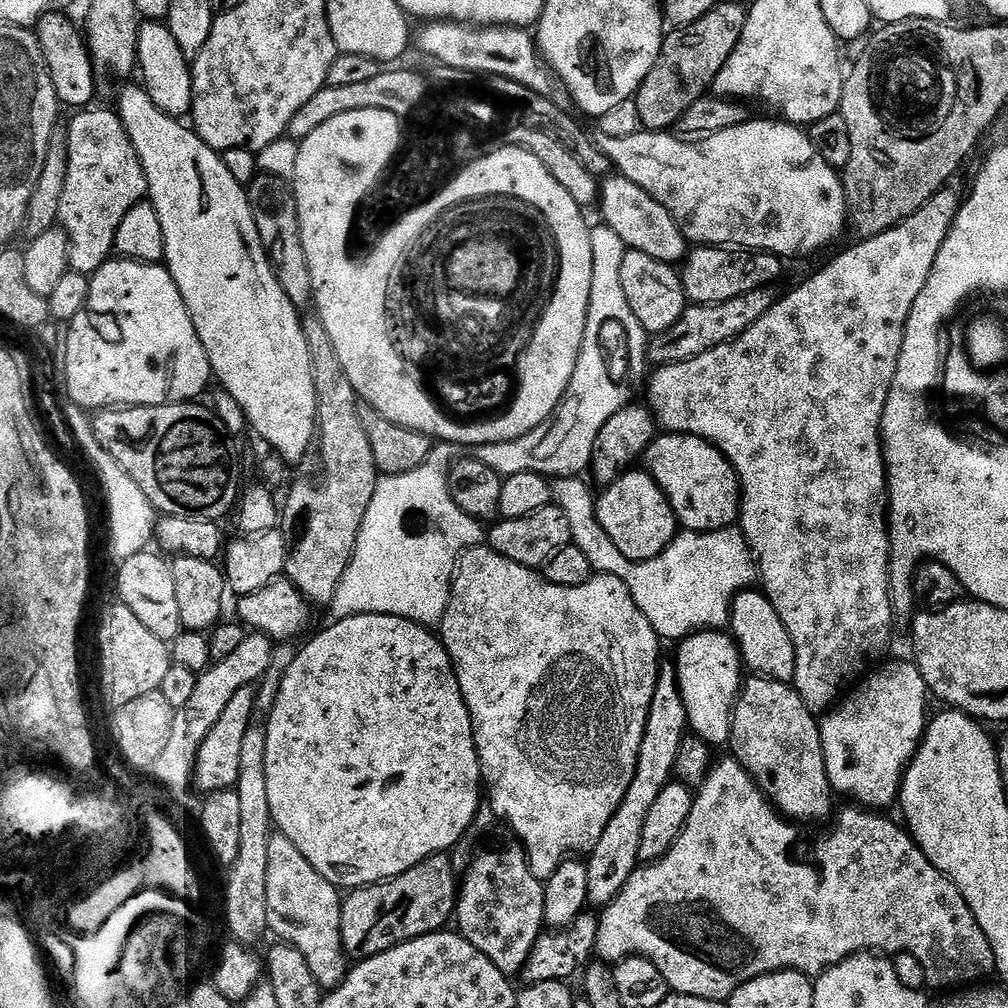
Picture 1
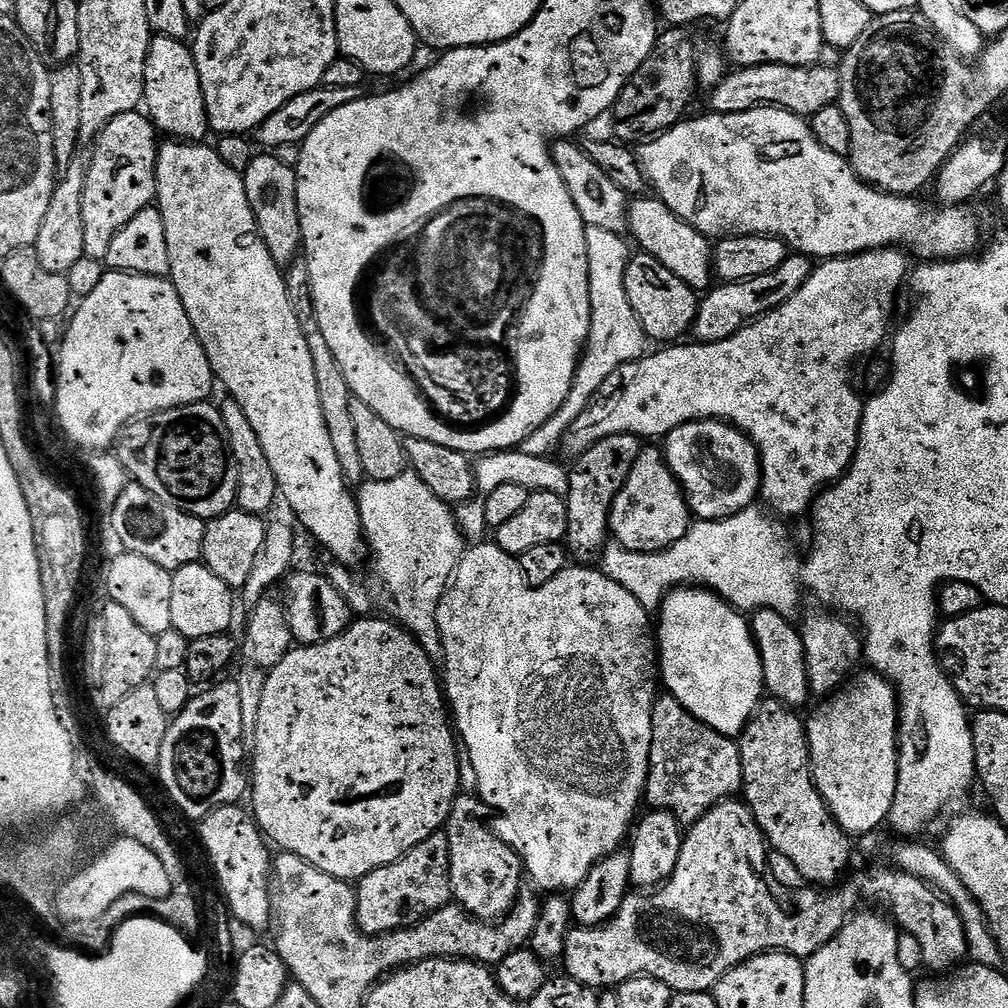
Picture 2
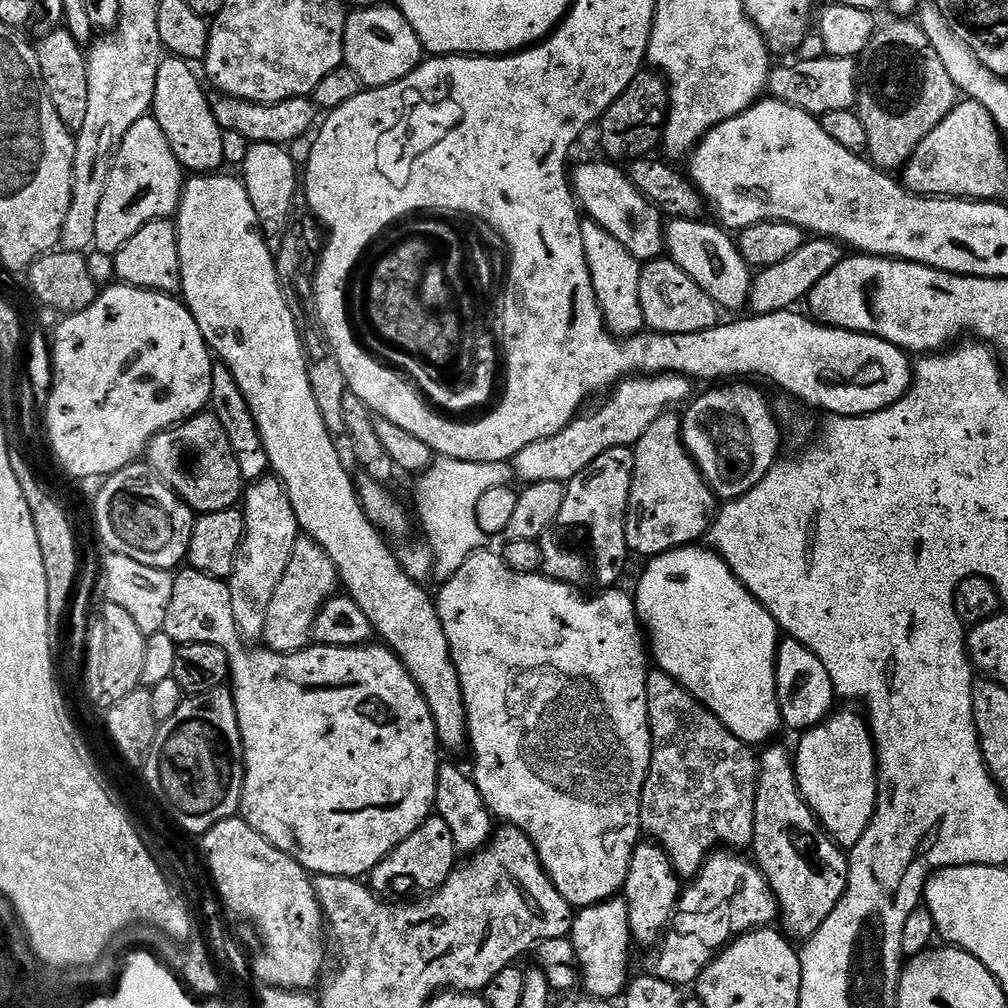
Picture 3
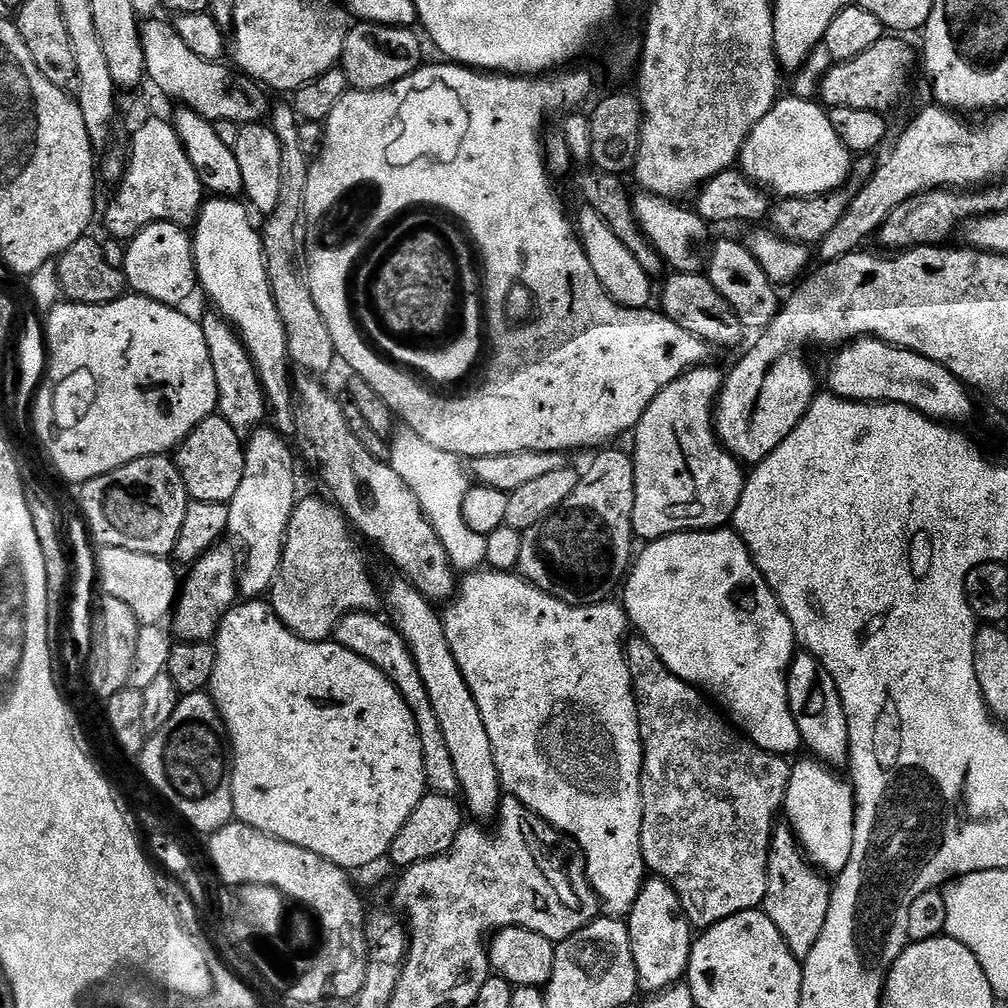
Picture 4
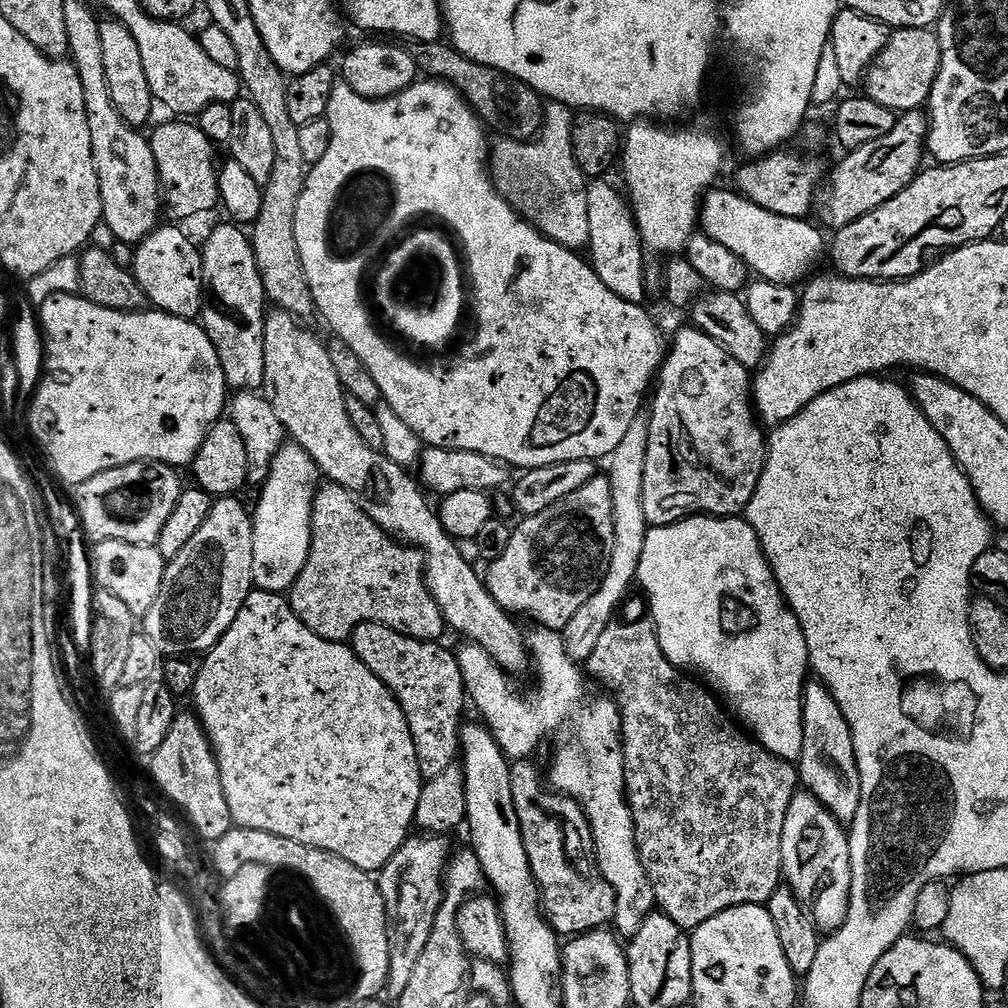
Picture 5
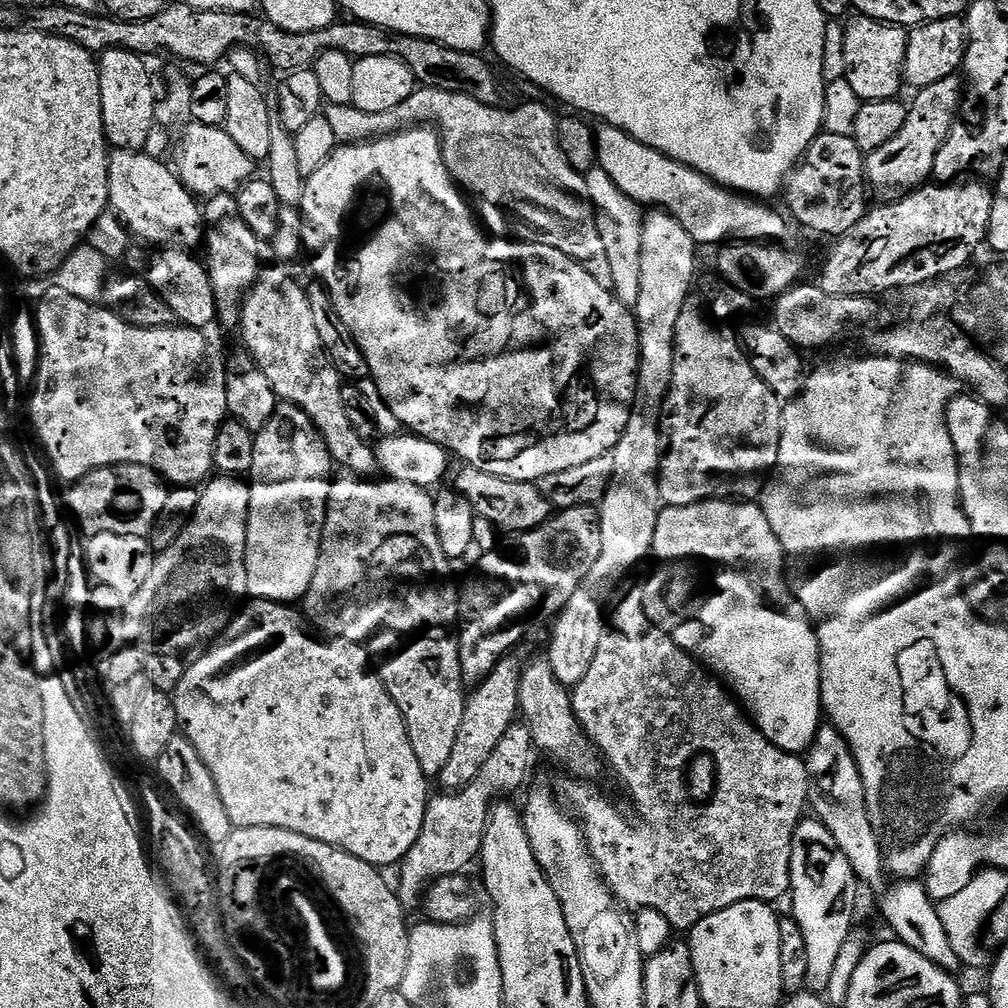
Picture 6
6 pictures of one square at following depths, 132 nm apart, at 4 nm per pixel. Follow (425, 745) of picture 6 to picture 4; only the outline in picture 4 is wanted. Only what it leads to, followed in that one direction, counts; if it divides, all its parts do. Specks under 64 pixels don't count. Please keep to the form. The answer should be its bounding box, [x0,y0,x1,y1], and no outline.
[335,612,460,796]

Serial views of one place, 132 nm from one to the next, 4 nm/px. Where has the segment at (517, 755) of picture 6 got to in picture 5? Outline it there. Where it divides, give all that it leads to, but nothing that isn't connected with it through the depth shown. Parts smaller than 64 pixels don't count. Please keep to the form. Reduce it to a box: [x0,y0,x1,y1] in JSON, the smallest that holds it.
[378,834,454,1002]

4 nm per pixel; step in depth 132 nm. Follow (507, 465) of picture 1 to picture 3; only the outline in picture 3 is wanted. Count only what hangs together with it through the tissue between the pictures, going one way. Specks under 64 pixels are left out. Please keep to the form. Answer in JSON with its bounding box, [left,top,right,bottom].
[580,219,644,338]

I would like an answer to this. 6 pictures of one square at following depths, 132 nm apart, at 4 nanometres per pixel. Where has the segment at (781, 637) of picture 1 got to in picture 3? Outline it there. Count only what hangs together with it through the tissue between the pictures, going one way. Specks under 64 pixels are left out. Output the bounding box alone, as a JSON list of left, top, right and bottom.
[776,638,838,734]

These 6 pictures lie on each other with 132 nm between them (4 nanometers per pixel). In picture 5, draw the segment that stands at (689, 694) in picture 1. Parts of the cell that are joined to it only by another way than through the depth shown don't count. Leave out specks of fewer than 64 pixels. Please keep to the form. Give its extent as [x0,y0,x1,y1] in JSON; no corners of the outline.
[638,514,810,761]

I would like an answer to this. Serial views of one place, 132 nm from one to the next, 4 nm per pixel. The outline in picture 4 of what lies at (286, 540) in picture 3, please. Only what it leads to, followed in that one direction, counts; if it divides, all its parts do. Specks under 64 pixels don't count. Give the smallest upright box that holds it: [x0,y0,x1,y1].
[227,426,298,601]

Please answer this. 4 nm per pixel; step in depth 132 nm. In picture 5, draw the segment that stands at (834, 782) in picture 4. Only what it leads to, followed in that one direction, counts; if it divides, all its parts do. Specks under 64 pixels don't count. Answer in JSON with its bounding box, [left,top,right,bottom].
[782,790,852,934]

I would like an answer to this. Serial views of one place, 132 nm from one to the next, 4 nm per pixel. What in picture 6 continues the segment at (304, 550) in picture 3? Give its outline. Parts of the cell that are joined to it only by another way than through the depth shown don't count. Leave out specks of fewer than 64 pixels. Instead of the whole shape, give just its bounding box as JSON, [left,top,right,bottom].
[302,474,462,644]

